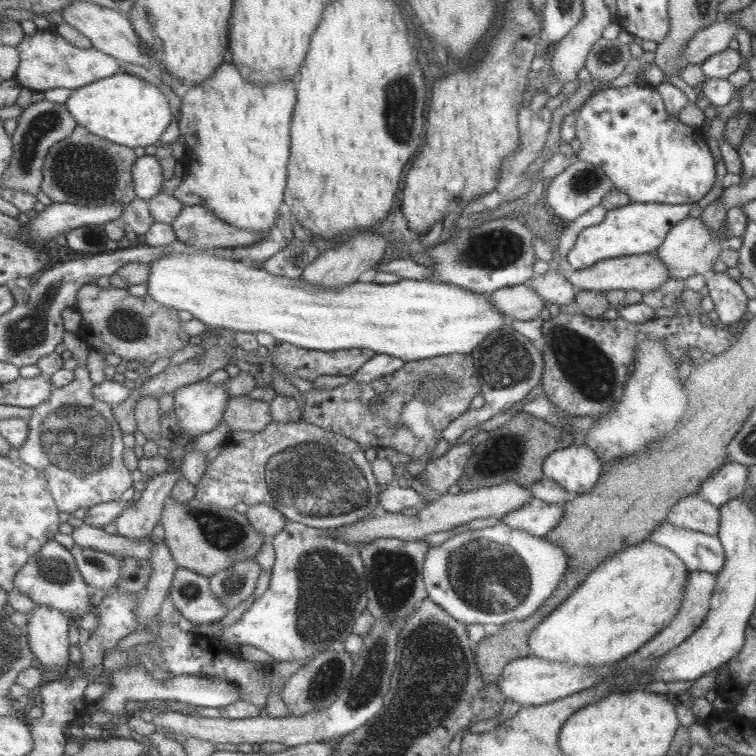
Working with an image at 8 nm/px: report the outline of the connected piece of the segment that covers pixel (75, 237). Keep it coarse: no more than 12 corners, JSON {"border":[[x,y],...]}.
{"border":[[86,225],[67,234],[75,255],[107,253],[105,225]]}

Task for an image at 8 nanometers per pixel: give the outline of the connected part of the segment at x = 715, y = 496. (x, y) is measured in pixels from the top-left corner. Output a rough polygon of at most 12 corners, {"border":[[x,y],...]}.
{"border":[[727,461],[698,488],[719,508],[741,497],[748,466]]}

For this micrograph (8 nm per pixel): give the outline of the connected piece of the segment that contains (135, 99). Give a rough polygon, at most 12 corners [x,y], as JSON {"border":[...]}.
{"border":[[114,74],[74,89],[79,125],[129,148],[175,118],[157,86]]}

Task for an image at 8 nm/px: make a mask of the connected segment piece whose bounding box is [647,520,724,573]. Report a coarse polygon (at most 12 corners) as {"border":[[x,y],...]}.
{"border":[[663,520],[647,539],[674,552],[688,571],[718,573],[717,535]]}

